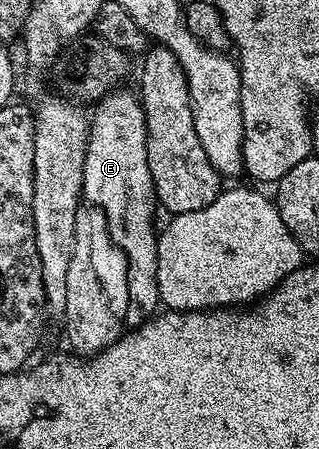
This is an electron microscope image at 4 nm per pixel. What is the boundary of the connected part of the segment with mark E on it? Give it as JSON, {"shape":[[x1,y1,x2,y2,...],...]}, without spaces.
{"shape":[[115,88,109,94,103,95,98,99,93,107,92,113,89,115,88,121,90,124,90,135,86,138,86,155,84,156,84,176,82,177,82,198,89,205,94,206,100,212,104,212,106,223,108,224,108,232,112,236,115,244,121,248,126,263,128,264,128,310,126,312,126,326,133,328,142,325,147,318,154,317,159,309,160,303,158,300,158,281,156,280,156,268,158,267,158,236,159,231,154,230,154,210,156,211,156,199,154,196,154,181,152,180,152,172,148,168,148,140,146,139,146,117,144,116,144,108,142,107,141,97,137,93,129,94,126,88]]}

